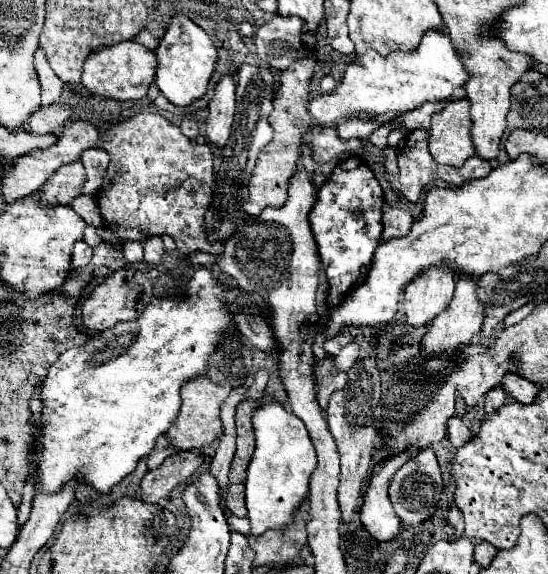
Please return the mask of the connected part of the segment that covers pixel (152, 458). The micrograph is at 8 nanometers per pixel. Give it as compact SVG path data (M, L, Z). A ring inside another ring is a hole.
M161 435L161 437L157 439L155 449L147 455L145 463L147 463L147 467L149 467L149 469L155 469L155 467L159 467L159 465L161 465L169 455L173 455L173 453L175 453L173 445L167 441L167 437L165 437L165 435Z

